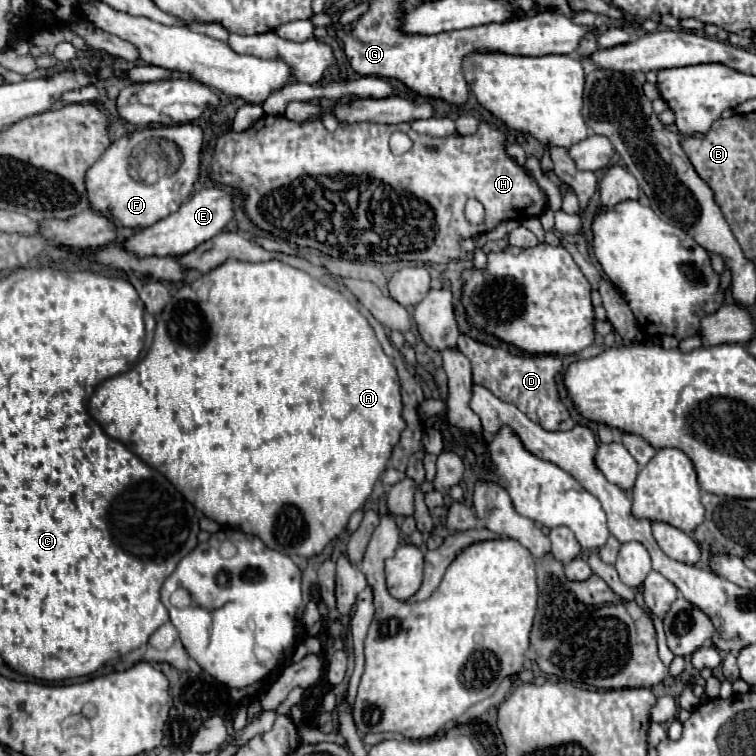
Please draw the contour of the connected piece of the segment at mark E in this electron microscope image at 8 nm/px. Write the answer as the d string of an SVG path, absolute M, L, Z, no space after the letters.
M217 187L201 189L185 205L181 205L181 209L157 221L155 225L133 233L121 245L125 245L129 253L137 253L137 257L167 257L167 255L179 257L193 251L197 245L205 243L209 237L215 237L217 233L221 233L223 227L231 221L231 217L233 217L231 197L225 191Z

